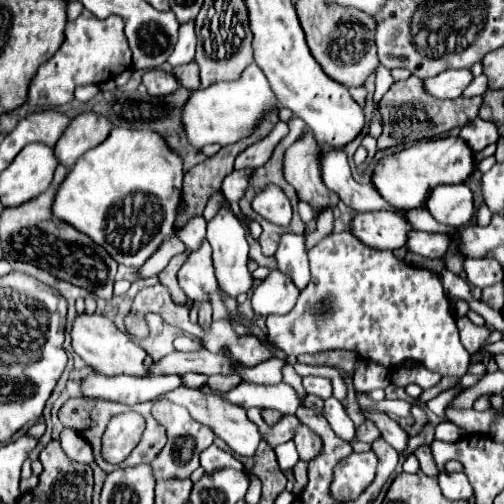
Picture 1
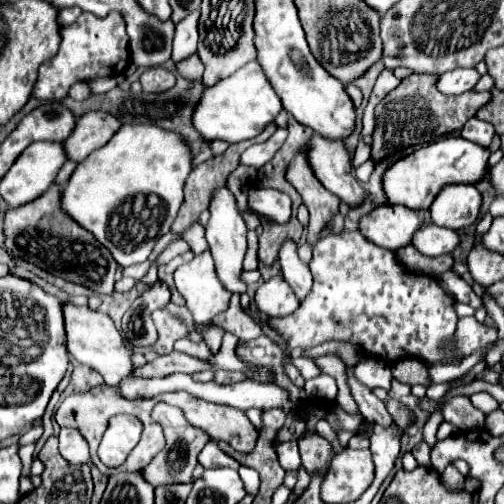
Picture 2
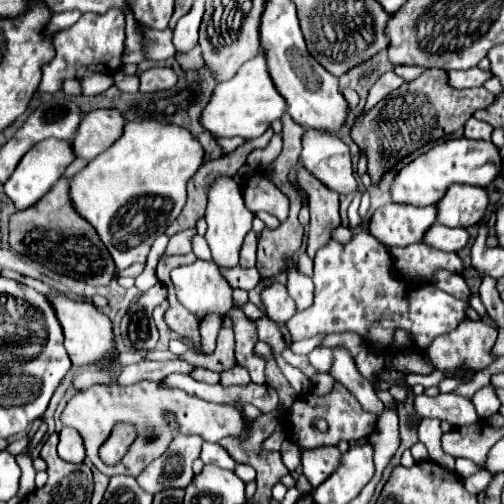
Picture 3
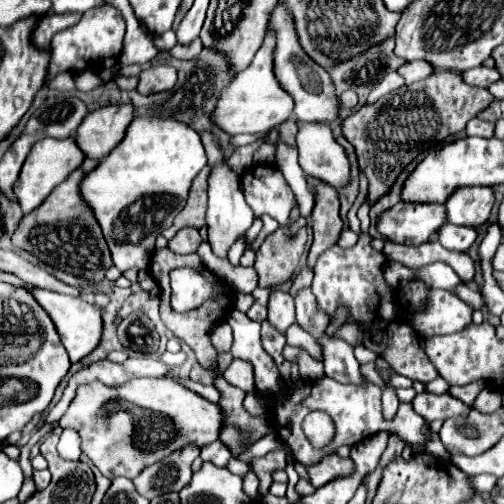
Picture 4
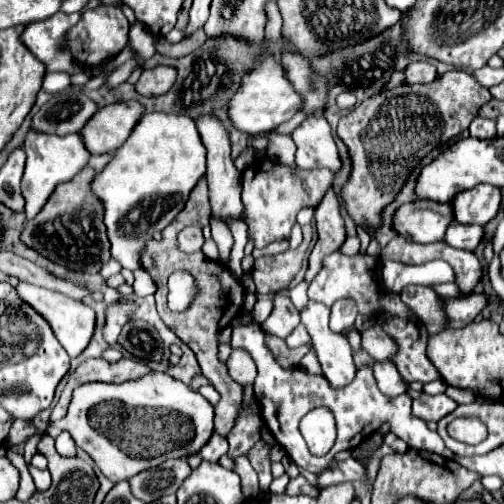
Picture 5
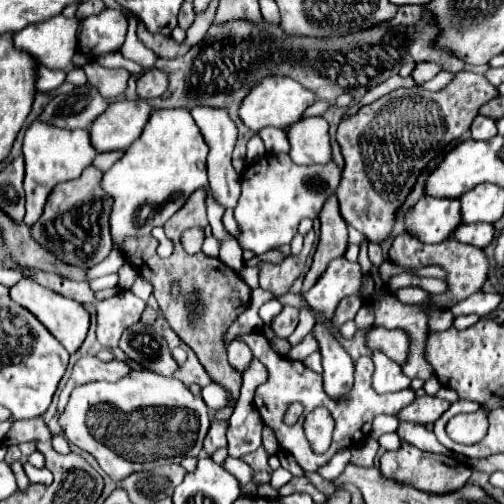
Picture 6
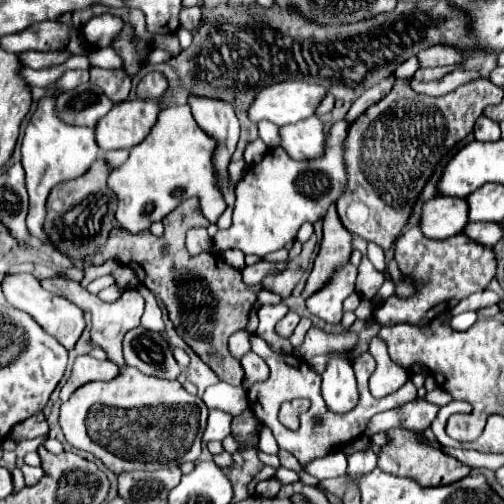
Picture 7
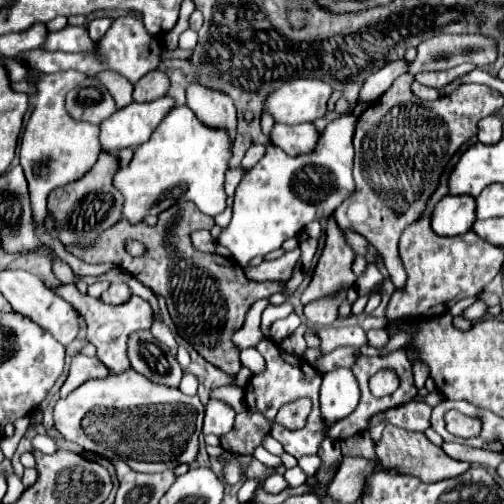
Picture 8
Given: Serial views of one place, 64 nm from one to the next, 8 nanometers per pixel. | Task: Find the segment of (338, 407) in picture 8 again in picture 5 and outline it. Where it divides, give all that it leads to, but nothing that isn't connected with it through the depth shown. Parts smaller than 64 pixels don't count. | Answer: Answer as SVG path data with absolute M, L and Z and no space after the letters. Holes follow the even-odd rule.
M308 302L308 308L300 316L312 338L314 350L322 364L324 378L332 384L332 388L350 384L356 376L352 348L342 334L336 334L328 328L330 308L320 306L316 302Z

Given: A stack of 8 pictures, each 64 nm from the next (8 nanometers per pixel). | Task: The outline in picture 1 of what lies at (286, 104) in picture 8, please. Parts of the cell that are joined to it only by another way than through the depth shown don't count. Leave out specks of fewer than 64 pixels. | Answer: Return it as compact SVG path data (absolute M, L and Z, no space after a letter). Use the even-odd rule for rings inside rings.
M250 64L240 74L240 80L216 82L208 88L198 88L184 104L182 122L192 146L202 148L214 142L220 146L228 146L248 138L258 128L258 124L274 110L278 110L278 100L264 72L256 64Z

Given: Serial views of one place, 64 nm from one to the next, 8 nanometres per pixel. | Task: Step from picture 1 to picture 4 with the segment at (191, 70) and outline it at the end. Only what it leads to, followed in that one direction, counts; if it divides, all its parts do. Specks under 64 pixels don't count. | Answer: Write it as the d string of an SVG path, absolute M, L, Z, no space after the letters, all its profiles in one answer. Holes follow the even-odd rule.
M196 38L196 40L194 40L192 44L188 44L188 46L176 44L176 46L172 48L170 56L180 58L180 60L190 60L190 58L196 58L200 52L202 52L202 42L200 42L200 38Z

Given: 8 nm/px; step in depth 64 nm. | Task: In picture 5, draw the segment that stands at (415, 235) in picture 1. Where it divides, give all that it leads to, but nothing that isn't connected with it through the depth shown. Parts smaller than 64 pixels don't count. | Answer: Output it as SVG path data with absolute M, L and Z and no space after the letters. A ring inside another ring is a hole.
M452 224L444 236L444 242L454 248L476 250L476 246L484 240L484 226L466 226L466 224Z

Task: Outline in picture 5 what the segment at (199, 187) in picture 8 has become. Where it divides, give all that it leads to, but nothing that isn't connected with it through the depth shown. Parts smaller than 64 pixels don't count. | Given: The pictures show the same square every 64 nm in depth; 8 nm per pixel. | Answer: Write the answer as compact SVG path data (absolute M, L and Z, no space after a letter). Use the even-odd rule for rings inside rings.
M152 112L152 114L144 114L144 116L142 116L142 120L140 120L138 126L134 128L134 132L132 132L132 136L126 140L126 144L114 152L114 160L112 160L100 174L96 174L96 178L94 178L94 182L92 182L92 190L100 196L100 200L102 200L102 204L104 204L104 210L106 210L106 214L104 214L104 224L106 224L106 228L108 228L108 238L110 238L110 242L112 242L112 256L122 264L122 268L128 268L128 270L138 270L138 268L140 268L140 250L142 250L142 246L154 236L154 232L164 230L166 224L174 220L174 216L182 210L182 204L186 204L188 192L198 184L198 180L200 180L204 174L206 174L206 148L204 148L204 144L202 144L202 140L200 140L200 134L198 134L198 130L196 130L194 120L188 120L188 116L168 116L168 114L160 114L160 112ZM210 220L210 228L212 228L212 238L214 242L218 244L218 250L220 250L220 260L224 264L230 262L230 250L232 250L232 244L234 244L234 238L232 238L232 232L220 224L220 220Z

